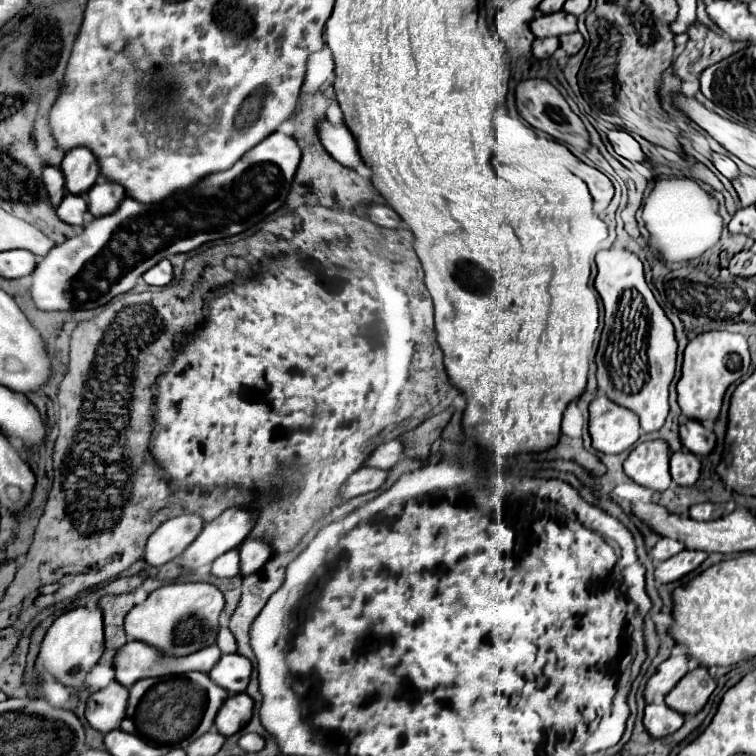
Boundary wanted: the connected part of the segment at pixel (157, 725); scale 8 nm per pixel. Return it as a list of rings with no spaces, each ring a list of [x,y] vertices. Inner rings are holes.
[[[190,672],[182,678],[168,678],[158,682],[150,688],[150,692],[144,696],[144,700],[138,704],[134,724],[136,724],[136,736],[142,738],[148,744],[162,744],[162,748],[176,748],[182,740],[190,738],[192,732],[198,728],[198,724],[204,718],[204,712],[210,714],[210,726],[214,724],[216,712],[228,698],[228,692],[220,686],[216,686],[206,674],[202,672]],[[152,700],[152,704],[150,704]]]

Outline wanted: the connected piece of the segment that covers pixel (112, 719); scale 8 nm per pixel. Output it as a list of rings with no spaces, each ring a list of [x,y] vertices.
[[[112,682],[104,690],[94,692],[86,704],[86,720],[98,732],[110,732],[120,728],[124,710],[128,704],[128,688]]]

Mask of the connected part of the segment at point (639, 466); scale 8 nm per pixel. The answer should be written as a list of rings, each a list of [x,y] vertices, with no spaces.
[[[650,440],[638,444],[624,462],[624,472],[640,486],[652,490],[666,490],[670,476],[670,446],[666,440]]]

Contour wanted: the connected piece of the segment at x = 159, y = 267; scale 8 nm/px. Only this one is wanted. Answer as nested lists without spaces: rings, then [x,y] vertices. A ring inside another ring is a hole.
[[[160,260],[156,266],[152,266],[148,272],[144,272],[142,278],[146,284],[166,286],[172,280],[172,264],[168,260]]]

